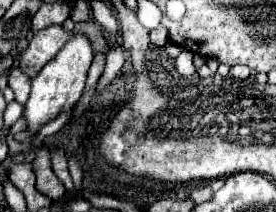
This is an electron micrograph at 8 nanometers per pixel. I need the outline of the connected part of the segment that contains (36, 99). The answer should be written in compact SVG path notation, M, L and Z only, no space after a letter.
M78 32L78 34L70 36L70 40L56 54L56 58L52 58L38 72L36 78L32 78L32 92L30 92L28 104L24 108L24 118L28 120L28 130L38 132L46 122L54 120L60 112L72 108L78 102L78 98L84 92L84 84L86 84L86 76L88 76L88 68L90 68L92 60L94 60L94 50L92 50L92 44L86 38L86 34Z

